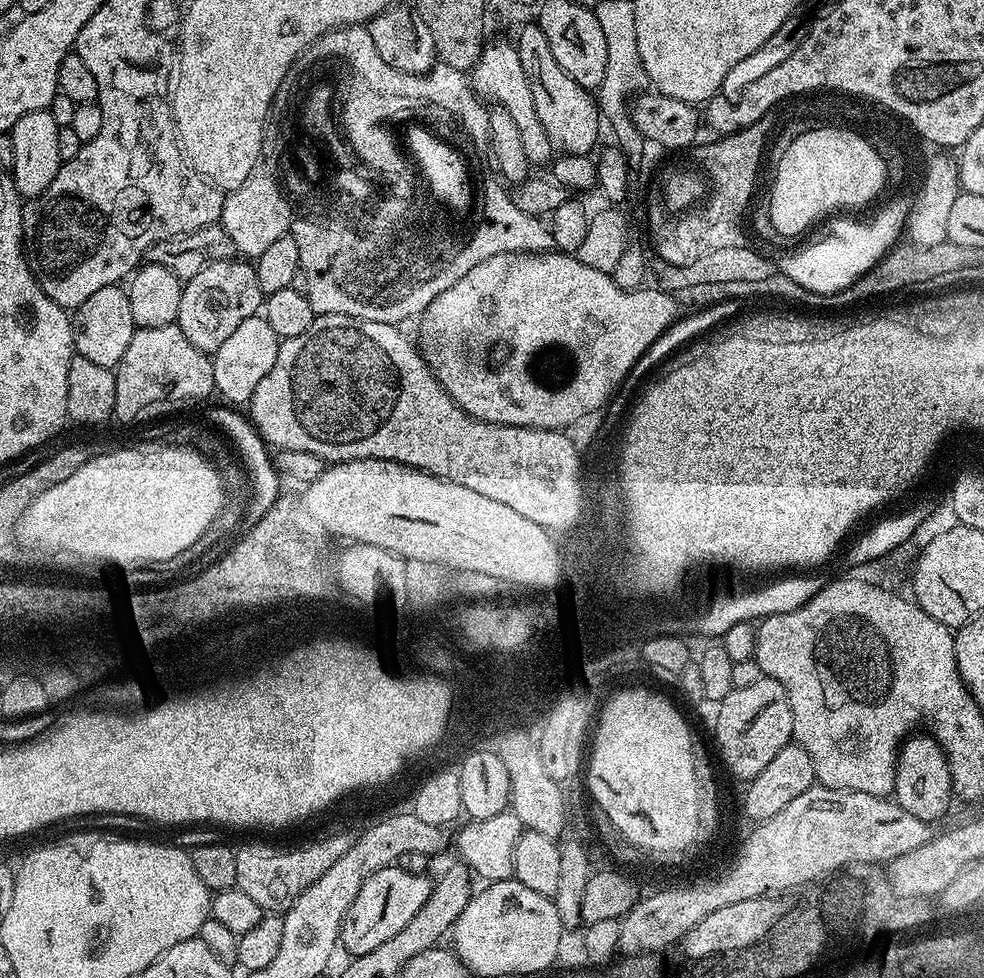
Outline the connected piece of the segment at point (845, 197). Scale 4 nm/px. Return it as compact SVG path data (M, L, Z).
M812 126L794 138L776 163L778 179L776 193L770 198L770 215L776 216L777 230L792 232L803 224L811 229L814 223L810 217L815 216L819 221L828 208L834 207L834 202L845 202L856 210L859 204L870 203L883 190L886 175L878 149L866 135L851 127L833 127Z

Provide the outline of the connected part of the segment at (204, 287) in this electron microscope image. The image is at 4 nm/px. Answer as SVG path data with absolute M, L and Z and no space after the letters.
M240 258L219 260L207 264L194 278L181 287L182 302L178 306L178 318L182 334L199 352L216 352L234 329L246 318L257 315L264 302L264 291L258 286L258 274L251 263Z

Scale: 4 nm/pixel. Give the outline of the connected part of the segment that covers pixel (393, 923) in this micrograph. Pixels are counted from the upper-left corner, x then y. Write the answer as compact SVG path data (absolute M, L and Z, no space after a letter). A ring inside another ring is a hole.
M404 866L383 868L370 874L358 890L350 910L344 915L340 924L339 943L348 951L349 957L370 954L370 950L378 950L382 942L394 938L398 930L406 927L414 914L418 914L426 900L430 898L433 881L427 880L420 872L407 872Z

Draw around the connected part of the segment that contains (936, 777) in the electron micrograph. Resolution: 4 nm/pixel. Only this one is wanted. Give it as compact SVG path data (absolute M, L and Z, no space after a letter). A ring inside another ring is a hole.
M912 734L900 745L896 758L896 787L894 799L902 810L918 818L935 822L940 820L952 808L952 771L948 765L948 754L935 736L931 734Z

